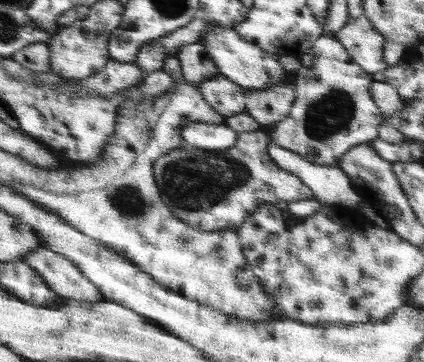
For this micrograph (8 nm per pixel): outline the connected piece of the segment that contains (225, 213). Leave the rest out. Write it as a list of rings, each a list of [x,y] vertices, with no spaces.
[[[258,130],[239,133],[236,142],[227,149],[183,147],[162,155],[154,164],[154,175],[155,183],[159,185],[162,193],[163,203],[179,217],[179,220],[191,228],[216,232],[226,229],[237,230],[263,203],[279,205],[281,202],[287,204],[295,200],[315,199],[312,190],[295,174],[274,164],[267,149],[270,142],[270,137],[263,130]]]

